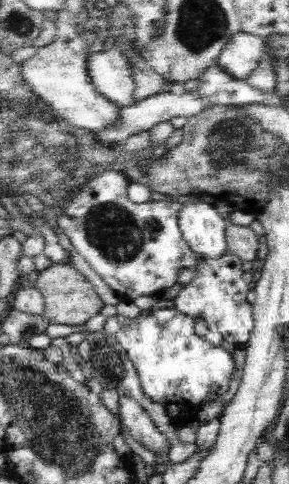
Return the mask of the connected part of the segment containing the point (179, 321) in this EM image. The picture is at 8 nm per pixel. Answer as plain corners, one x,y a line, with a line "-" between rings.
175,308
158,309
150,317
138,315
136,318
126,318
118,314
112,315
107,317
103,330
116,336
138,372
144,395
161,403
172,421
176,422
175,426
190,423
190,419
200,411
204,399
210,393
225,394
228,391
230,373
234,371
230,352
224,350
222,346
211,345
204,336
197,335
194,330
194,318

